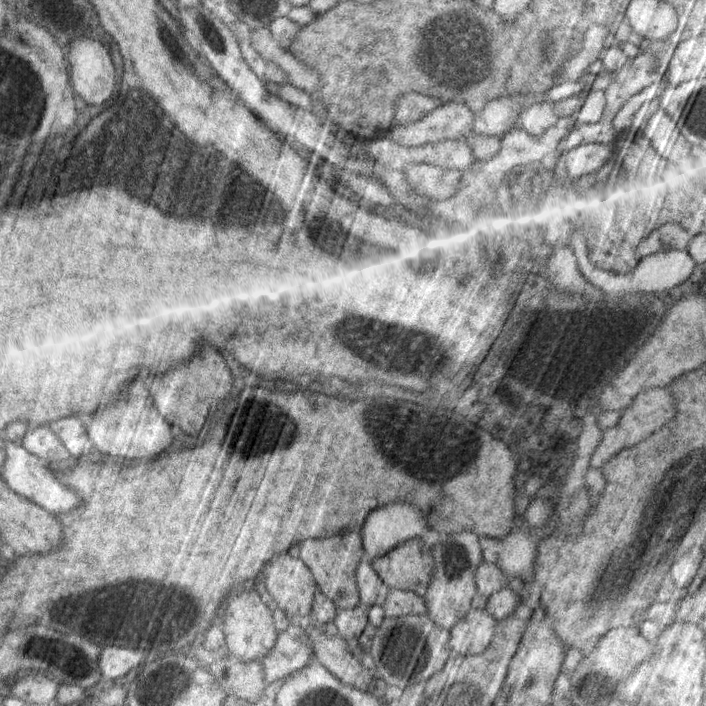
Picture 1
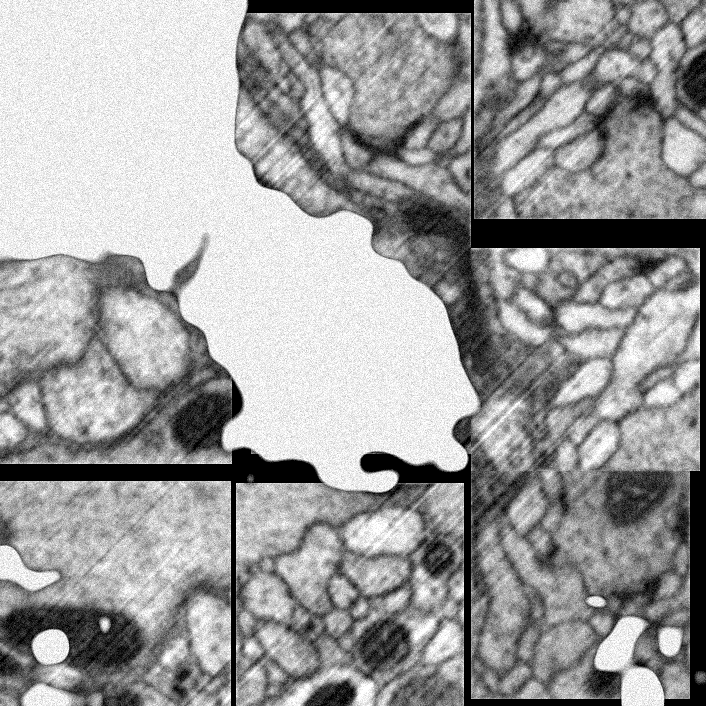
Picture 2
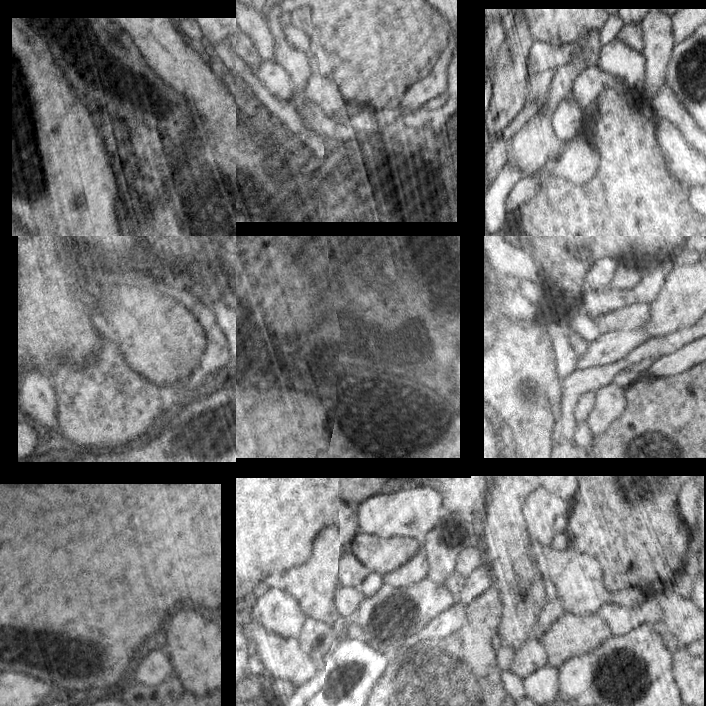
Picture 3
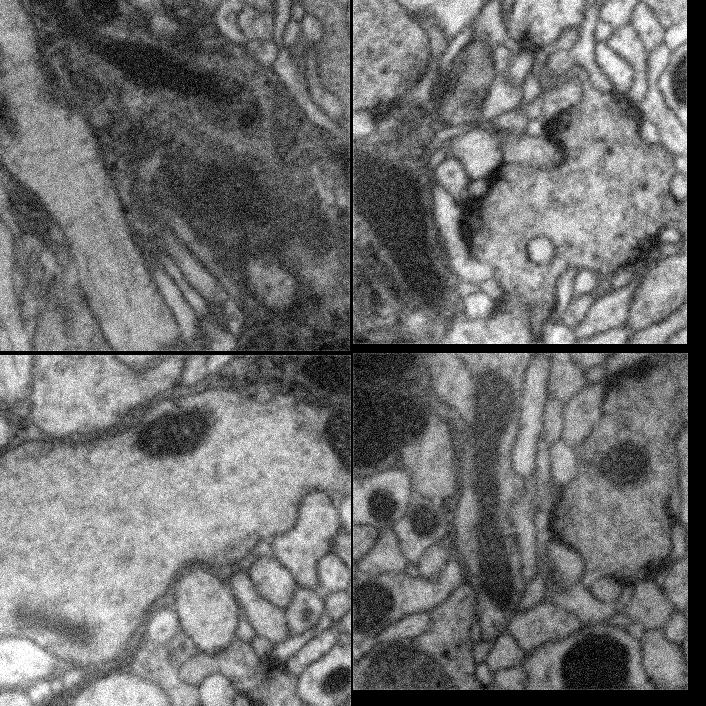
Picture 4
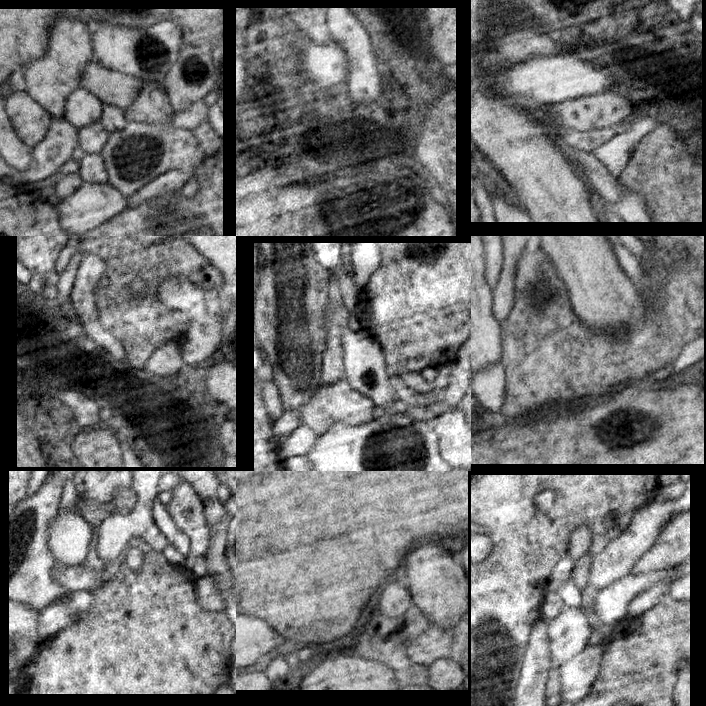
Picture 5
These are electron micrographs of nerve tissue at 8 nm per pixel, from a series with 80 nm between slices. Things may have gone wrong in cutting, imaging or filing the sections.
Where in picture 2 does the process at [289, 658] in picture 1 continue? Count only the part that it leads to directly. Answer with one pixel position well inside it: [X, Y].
[250, 688]

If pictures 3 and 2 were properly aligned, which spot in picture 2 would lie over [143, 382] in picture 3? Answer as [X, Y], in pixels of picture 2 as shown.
[121, 369]

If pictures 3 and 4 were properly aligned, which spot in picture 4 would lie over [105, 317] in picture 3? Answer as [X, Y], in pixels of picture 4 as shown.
[88, 300]

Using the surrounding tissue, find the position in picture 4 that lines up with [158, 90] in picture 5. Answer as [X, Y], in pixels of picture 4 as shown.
[387, 536]

